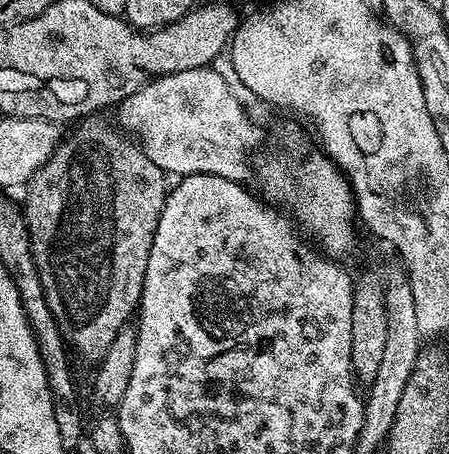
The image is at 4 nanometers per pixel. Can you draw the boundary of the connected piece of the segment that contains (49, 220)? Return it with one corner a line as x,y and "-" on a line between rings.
103,116
88,117
86,120
80,121
75,128
76,130
68,138
66,135
60,141
58,148
53,152
53,156
49,156
46,164
25,184
27,195
24,196
23,202
21,201
21,211
31,240
31,252
36,270
40,274
41,284
44,288
44,298
48,301
48,306
63,333
63,341
74,353
76,350
85,361
97,364
103,359
105,352
109,352
109,344
113,344
113,340
117,340
117,334
121,332
121,328
128,325
136,317
142,303
149,252
153,248
153,236
157,232
157,220
161,220
163,205
169,193
169,182
163,170
157,168
157,164
153,164
153,160
149,160
149,156
138,141
130,133
120,129
118,125
112,124
110,126
103,119

